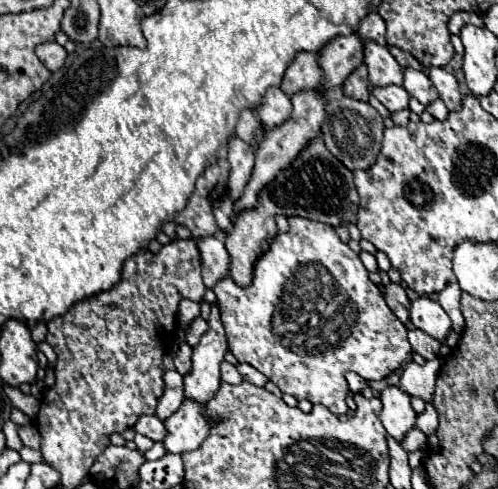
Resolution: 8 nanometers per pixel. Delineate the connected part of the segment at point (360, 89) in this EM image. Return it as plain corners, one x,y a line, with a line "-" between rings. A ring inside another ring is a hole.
361,64
343,82
343,92
345,92
345,96
367,102
369,100
369,86
371,84
369,84
369,78
367,78
367,68
365,68
365,64

